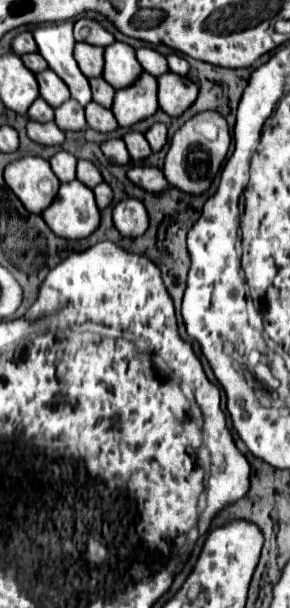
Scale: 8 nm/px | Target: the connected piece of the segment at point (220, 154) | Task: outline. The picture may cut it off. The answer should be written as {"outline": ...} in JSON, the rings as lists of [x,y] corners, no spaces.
{"outline":[[[206,111],[192,117],[172,137],[170,151],[164,163],[164,175],[168,183],[188,195],[206,193],[226,159],[228,147],[230,147],[230,131],[222,115],[216,115],[216,111]]]}

